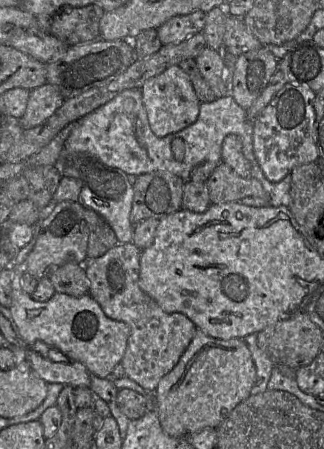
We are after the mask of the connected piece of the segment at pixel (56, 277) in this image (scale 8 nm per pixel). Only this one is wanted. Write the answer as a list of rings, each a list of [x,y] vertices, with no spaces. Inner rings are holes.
[[[68,262],[52,271],[48,278],[57,293],[74,297],[89,294],[90,283],[83,264]]]

